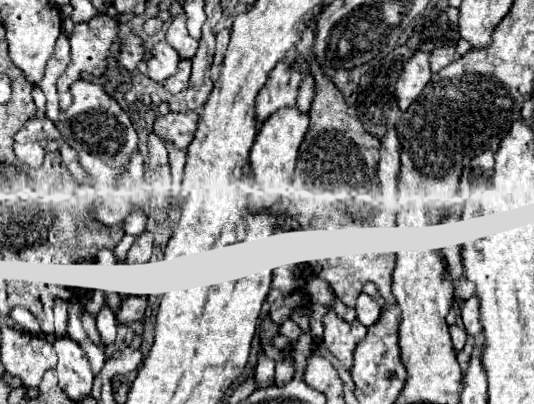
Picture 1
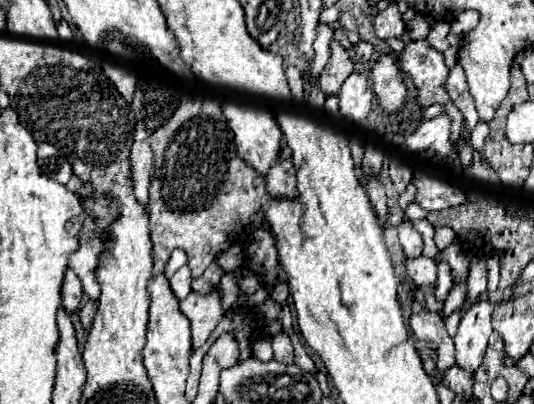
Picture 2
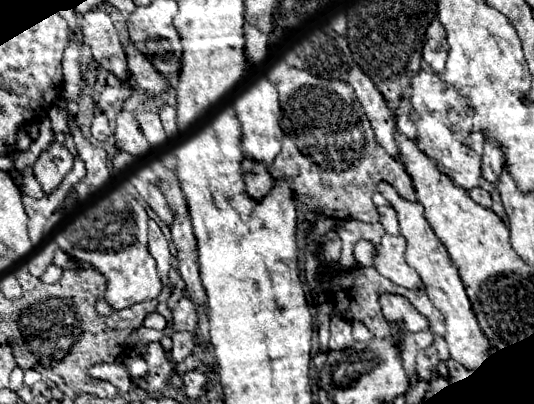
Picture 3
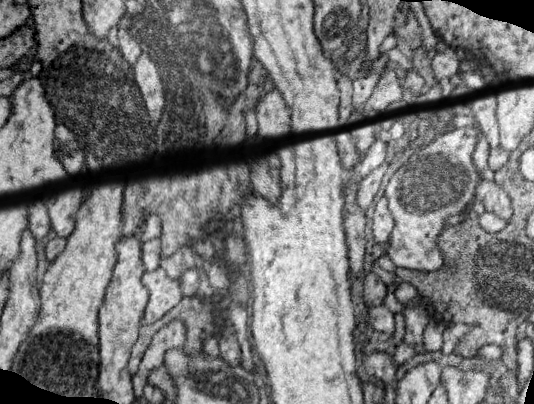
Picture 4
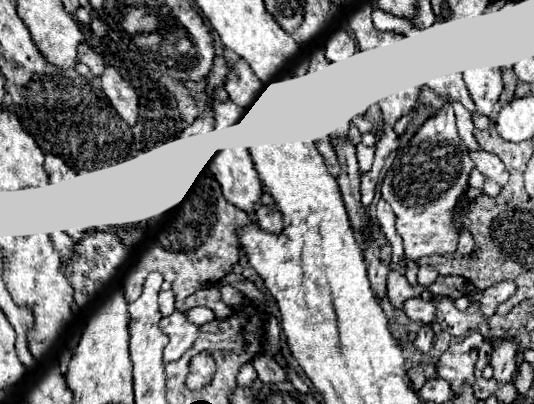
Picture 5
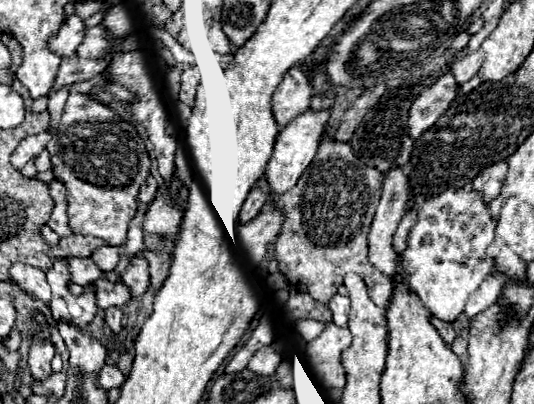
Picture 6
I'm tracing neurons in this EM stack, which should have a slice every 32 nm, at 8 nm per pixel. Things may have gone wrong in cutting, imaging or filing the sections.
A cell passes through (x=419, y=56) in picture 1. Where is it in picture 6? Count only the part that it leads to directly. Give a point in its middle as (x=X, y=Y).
(x=428, y=108)

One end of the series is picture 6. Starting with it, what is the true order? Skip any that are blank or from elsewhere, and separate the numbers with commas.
6, 5, 3, 4, 2, 1

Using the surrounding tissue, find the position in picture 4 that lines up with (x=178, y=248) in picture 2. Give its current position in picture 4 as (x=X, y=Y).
(x=152, y=216)

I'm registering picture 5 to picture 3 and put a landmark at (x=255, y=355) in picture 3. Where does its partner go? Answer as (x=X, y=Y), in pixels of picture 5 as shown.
(x=358, y=356)

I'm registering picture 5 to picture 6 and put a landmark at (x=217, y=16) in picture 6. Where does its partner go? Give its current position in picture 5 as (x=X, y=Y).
(x=308, y=6)

